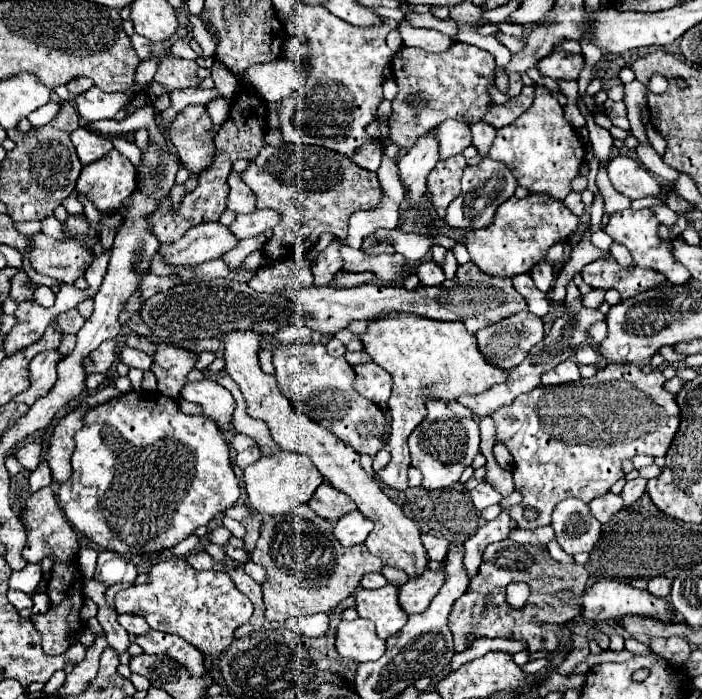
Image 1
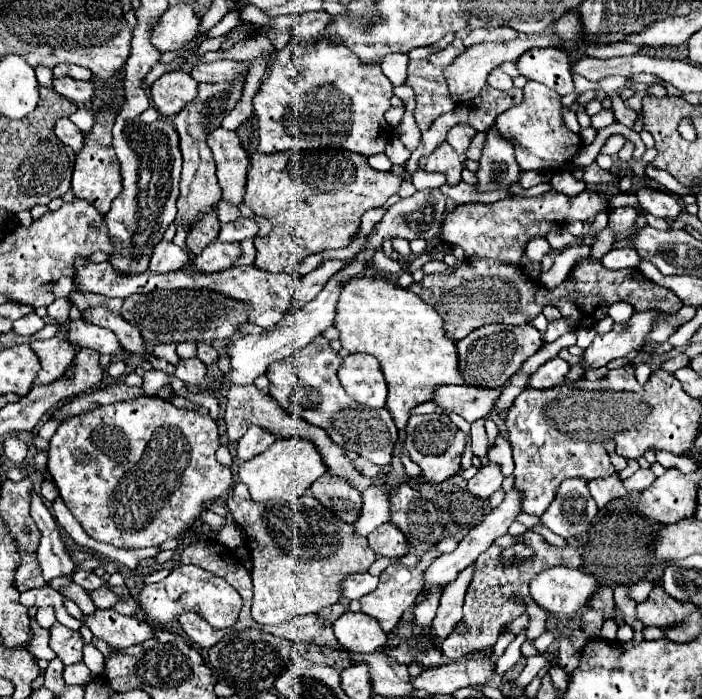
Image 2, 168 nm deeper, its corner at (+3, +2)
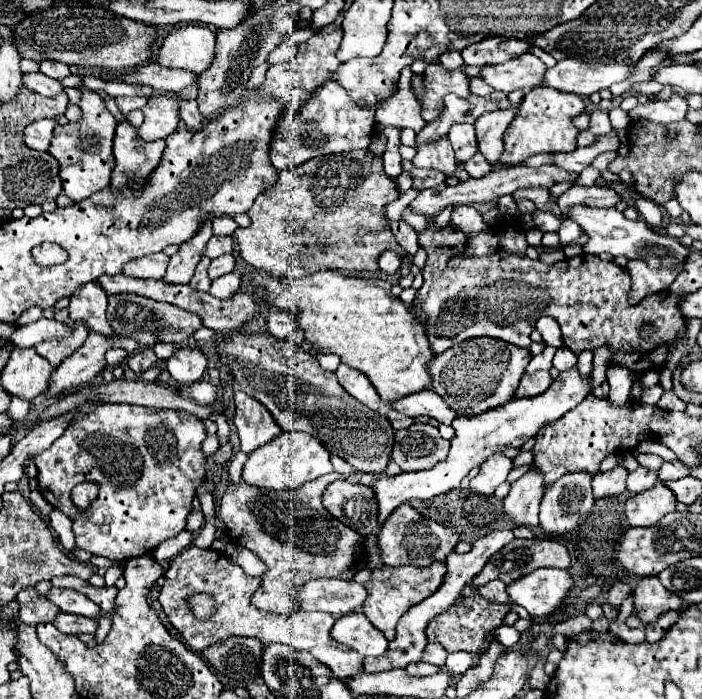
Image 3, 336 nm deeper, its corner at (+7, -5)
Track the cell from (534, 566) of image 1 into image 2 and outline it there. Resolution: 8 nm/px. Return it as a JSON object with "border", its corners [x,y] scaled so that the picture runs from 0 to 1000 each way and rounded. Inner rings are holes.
{"border":[[[749,758],[744,767],[729,770],[726,764],[707,770],[701,781],[684,793],[678,801],[675,827],[670,833],[670,841],[664,847],[661,858],[661,884],[658,893],[664,904],[647,901],[630,921],[630,933],[641,944],[655,944],[658,938],[667,938],[681,930],[695,930],[707,921],[707,913],[721,904],[721,896],[732,890],[738,881],[749,876],[749,858],[755,858],[755,833],[761,824],[766,824],[772,815],[789,813],[789,810],[806,810],[806,813],[826,813],[826,795],[818,784],[792,784],[775,773],[775,767]]]}

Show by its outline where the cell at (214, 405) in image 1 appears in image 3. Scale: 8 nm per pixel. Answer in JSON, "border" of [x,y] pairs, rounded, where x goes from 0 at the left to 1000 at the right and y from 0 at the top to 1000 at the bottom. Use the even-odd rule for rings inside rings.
{"border":[[[256,496],[245,511],[236,514],[236,525],[248,545],[254,545],[256,551],[274,551],[291,536],[296,514],[285,499]]]}

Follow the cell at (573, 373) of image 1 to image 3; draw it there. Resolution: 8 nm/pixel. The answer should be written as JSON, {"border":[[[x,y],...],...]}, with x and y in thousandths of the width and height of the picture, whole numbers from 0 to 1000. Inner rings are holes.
{"border":[[[764,531],[758,536],[746,534],[746,539],[741,542],[741,551],[735,557],[735,568],[764,568],[769,562],[775,562],[786,548],[786,539],[781,531]]]}

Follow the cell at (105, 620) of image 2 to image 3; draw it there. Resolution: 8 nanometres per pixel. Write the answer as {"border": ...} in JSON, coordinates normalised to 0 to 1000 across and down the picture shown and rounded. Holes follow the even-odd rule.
{"border":[[[83,877],[77,883],[77,897],[85,906],[94,908],[111,908],[111,906],[137,906],[137,886],[117,883],[117,880],[97,880],[97,877]]]}

